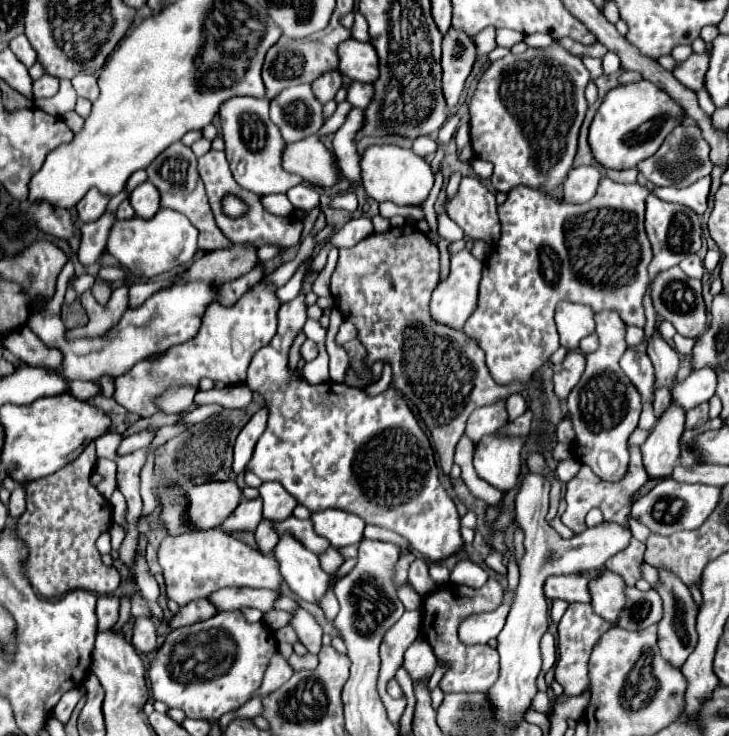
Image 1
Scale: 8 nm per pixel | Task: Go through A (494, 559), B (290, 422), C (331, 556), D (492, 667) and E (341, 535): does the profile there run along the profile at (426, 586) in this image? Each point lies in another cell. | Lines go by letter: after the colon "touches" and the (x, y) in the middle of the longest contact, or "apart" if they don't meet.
A: apart
B: touches (424, 557)
C: apart
D: touches (431, 591)
E: apart

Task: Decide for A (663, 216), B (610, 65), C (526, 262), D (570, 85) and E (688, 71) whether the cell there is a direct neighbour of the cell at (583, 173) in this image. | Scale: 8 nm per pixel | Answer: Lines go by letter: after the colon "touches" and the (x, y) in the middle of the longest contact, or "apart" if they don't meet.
A: apart
B: apart
C: touches (588, 200)
D: touches (567, 175)
E: apart

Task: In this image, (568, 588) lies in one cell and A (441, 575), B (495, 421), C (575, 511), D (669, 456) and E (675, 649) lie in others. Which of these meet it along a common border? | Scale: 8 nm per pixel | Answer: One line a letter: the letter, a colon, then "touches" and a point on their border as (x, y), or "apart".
A: apart
B: apart
C: apart
D: apart
E: apart

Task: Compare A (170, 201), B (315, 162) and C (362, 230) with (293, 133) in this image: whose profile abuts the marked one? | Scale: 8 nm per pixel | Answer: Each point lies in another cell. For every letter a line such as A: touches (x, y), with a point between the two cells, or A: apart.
A: apart
B: touches (302, 138)
C: apart

